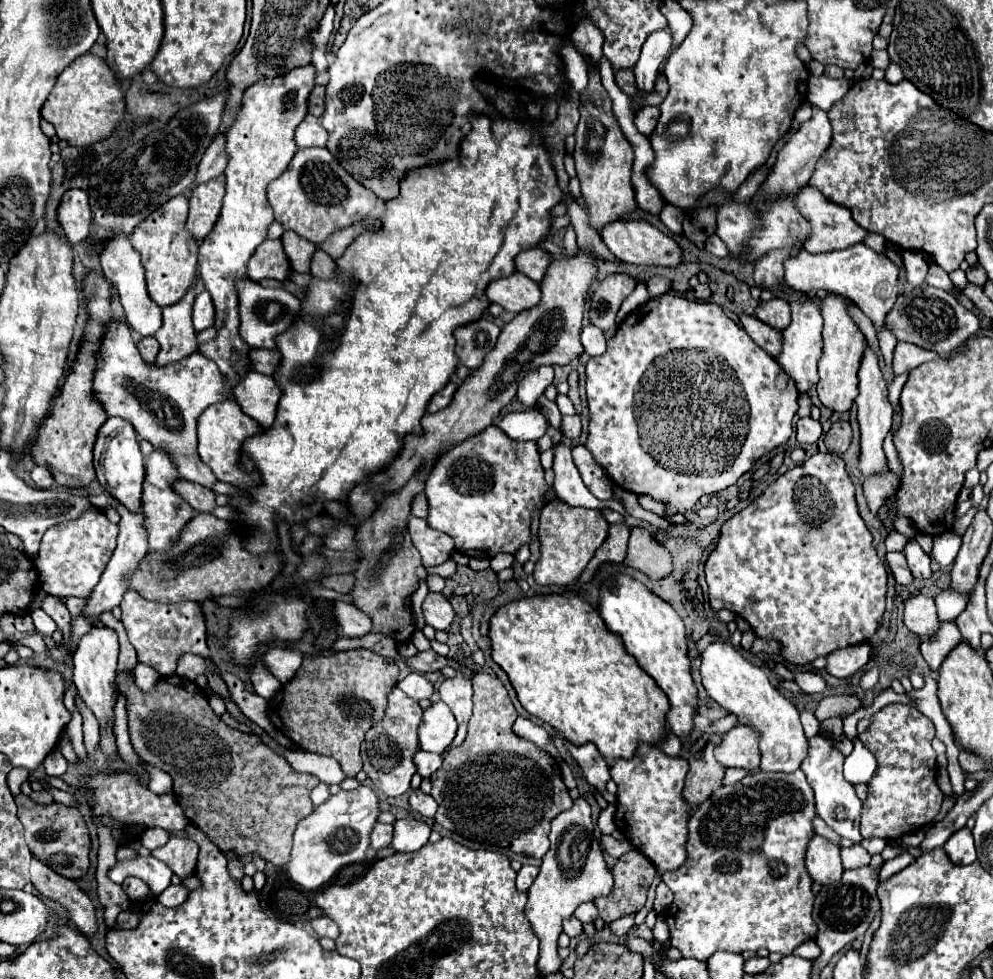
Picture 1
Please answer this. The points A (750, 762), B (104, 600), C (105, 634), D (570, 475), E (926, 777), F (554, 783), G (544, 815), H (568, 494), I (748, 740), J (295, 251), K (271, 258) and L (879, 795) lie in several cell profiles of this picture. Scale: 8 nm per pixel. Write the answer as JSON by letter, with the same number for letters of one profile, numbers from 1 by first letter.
{"A":1,"B":2,"C":3,"D":4,"E":5,"F":6,"G":6,"H":4,"I":1,"J":7,"K":8,"L":5}

